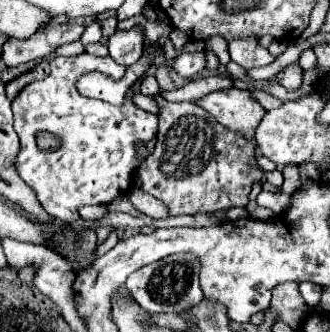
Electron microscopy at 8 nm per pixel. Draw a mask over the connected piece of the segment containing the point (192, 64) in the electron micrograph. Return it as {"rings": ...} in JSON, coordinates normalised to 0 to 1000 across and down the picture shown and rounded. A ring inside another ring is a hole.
{"rings":[[[591,154],[591,160],[555,160],[536,172],[536,184],[524,190],[524,208],[548,226],[548,232],[591,232],[597,220],[609,220],[627,202],[627,178],[615,154]]]}

